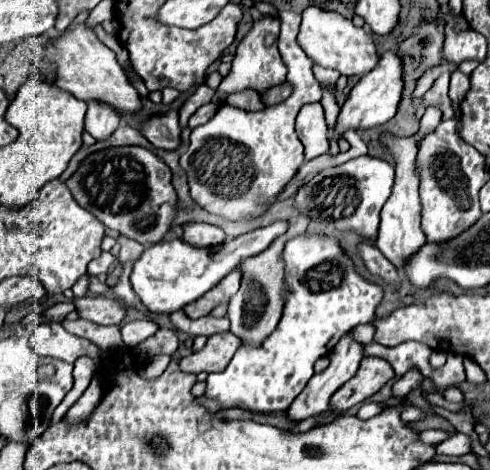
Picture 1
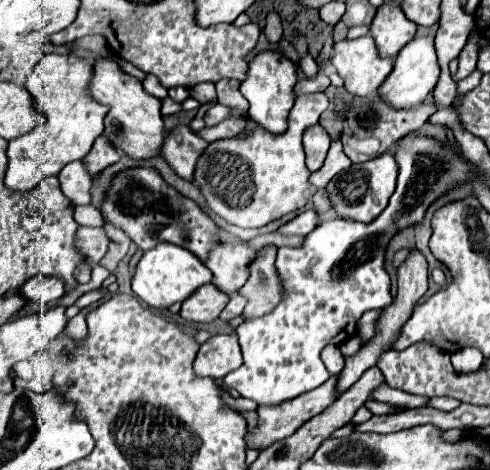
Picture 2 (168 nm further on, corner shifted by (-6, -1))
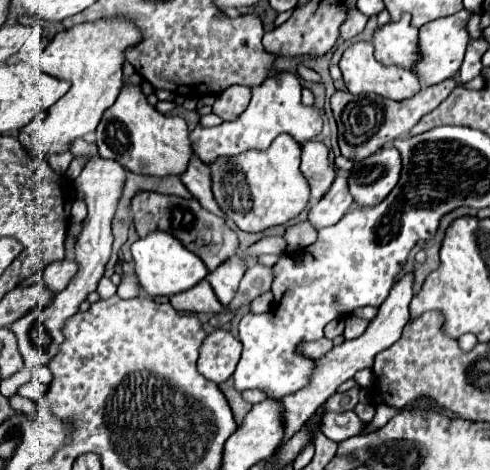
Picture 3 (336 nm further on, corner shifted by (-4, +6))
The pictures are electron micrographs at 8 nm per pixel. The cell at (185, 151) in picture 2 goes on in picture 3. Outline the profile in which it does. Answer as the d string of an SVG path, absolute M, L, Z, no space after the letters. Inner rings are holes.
M193 153L193 161L189 161L185 173L181 175L181 181L183 181L185 187L193 193L193 197L199 199L199 203L201 203L207 211L211 211L211 213L215 213L215 215L219 215L219 217L223 217L223 211L219 209L219 205L215 203L213 193L211 193L209 167L207 167L205 163L201 163L195 153Z

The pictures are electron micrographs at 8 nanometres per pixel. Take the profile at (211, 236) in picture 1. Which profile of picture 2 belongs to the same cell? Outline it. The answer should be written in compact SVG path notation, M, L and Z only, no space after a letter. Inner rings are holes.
M217 244L211 250L207 260L207 268L213 272L213 284L227 292L235 294L249 278L249 266L255 260L257 250L249 248L247 244Z

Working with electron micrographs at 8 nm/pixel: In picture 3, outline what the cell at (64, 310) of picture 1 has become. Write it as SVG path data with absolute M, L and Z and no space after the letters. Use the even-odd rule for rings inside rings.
M103 277L97 287L97 293L102 299L107 299L116 294L117 286L115 286L110 278Z

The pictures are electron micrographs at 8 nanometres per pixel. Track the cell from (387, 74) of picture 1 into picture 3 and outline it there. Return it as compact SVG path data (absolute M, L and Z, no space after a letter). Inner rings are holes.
M463 9L455 15L425 23L419 29L419 53L417 53L419 61L417 61L417 65L413 65L411 71L417 75L421 85L435 85L435 83L459 73L459 67L461 67L461 61L463 61L463 55L465 55L465 49L469 43L469 35L465 29L467 17L469 17L469 13Z

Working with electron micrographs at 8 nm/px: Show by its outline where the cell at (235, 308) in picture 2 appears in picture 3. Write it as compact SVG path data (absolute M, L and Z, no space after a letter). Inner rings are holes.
M251 265L241 279L241 285L233 297L233 301L227 305L227 309L239 309L247 307L255 297L271 291L271 281L273 281L273 271L271 267L263 265Z

